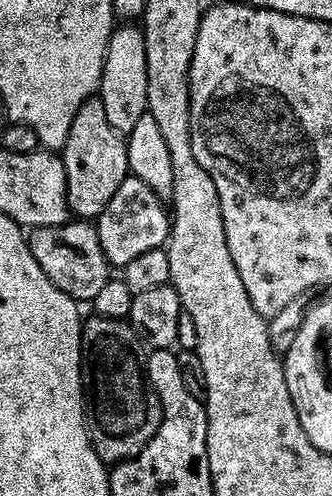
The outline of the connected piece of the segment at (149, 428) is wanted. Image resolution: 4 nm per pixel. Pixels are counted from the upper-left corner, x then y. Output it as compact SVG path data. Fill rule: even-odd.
M91 314L91 319L87 318L82 324L82 389L84 392L84 402L86 405L86 418L90 429L90 441L93 443L96 453L102 458L102 462L107 465L121 463L124 459L134 459L142 451L144 445L156 433L156 429L162 420L162 401L158 394L150 388L150 379L146 376L146 355L144 354L144 344L138 339L138 334L130 328L129 322L125 318L113 319L112 317Z

